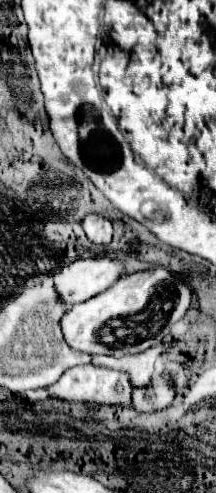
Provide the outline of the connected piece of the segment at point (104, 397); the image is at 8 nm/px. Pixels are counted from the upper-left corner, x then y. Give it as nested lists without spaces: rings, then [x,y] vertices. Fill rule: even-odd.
[[[79,365],[67,369],[57,383],[47,387],[51,399],[93,403],[93,405],[129,405],[131,385],[127,373]]]

